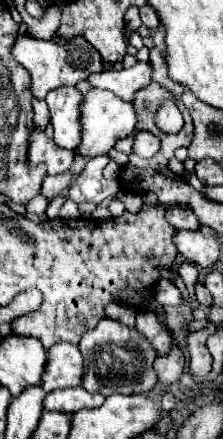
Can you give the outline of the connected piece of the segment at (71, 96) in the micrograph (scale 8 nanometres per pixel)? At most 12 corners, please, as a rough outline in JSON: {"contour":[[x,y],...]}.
{"contour":[[74,87],[46,95],[54,141],[76,149],[80,141]]}

